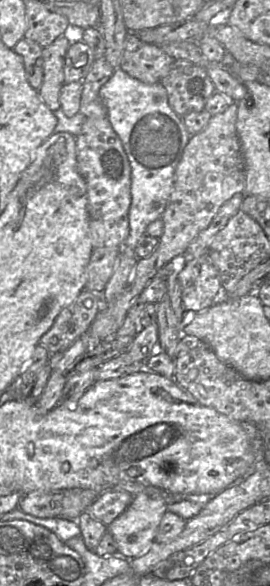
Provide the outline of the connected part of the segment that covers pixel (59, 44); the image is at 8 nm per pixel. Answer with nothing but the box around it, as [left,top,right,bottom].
[38,35,73,112]

